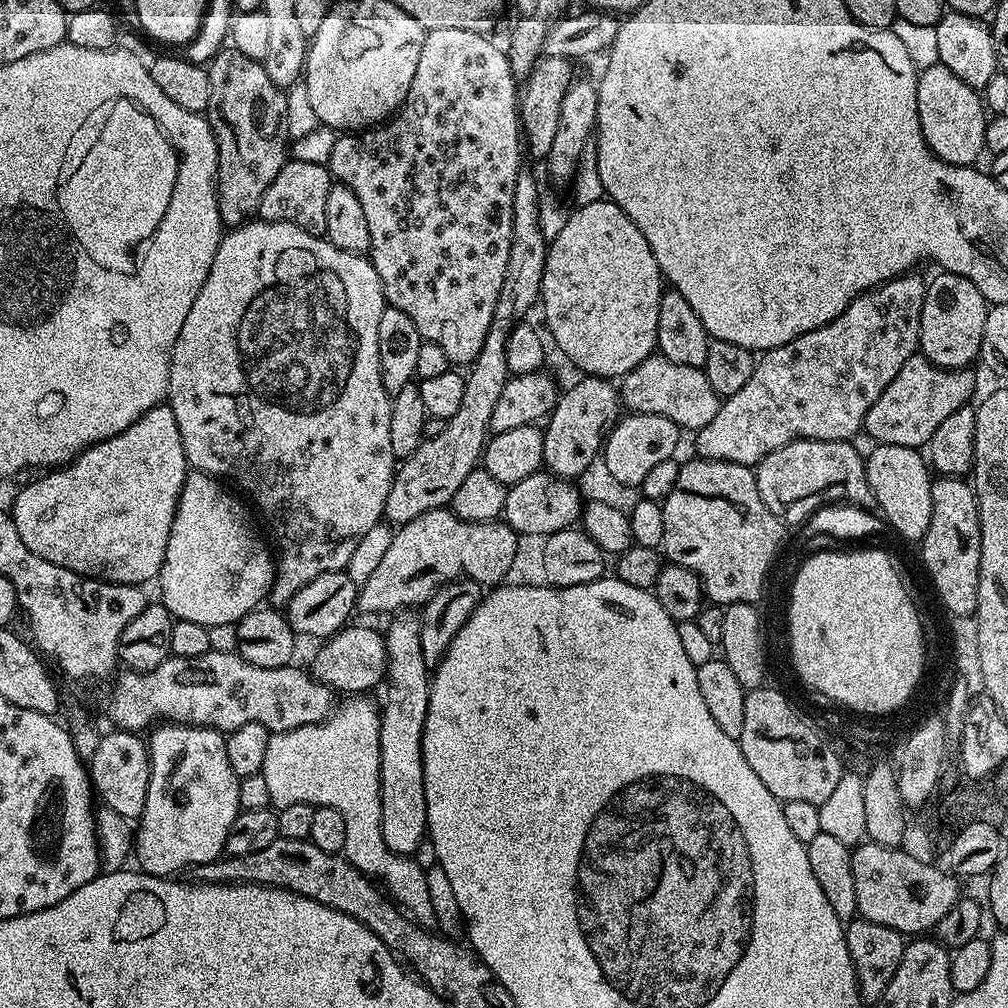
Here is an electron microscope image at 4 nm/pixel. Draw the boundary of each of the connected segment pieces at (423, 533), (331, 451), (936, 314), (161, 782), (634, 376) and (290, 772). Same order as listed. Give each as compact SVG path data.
M451 507L426 510L426 514L418 514L418 518L393 531L390 546L374 574L359 585L359 611L395 614L412 610L423 606L444 584L461 578L482 586L499 585L516 564L520 543L522 540L516 531L500 520L466 522L455 516Z
M256 218L231 229L221 239L210 266L210 274L202 290L198 290L198 298L194 298L194 306L190 306L190 314L186 314L186 322L182 322L182 334L178 334L178 342L174 342L166 403L174 410L174 422L178 422L178 434L182 434L184 453L195 471L225 481L233 480L237 484L235 487L251 501L254 508L256 503L255 511L264 515L276 539L276 577L270 593L273 605L287 605L288 600L294 598L294 594L298 594L306 582L314 582L318 574L345 571L358 542L362 542L364 535L374 525L381 523L384 515L386 494L390 494L392 477L398 467L398 457L390 446L392 397L388 395L386 386L382 386L382 370L378 362L378 322L382 322L384 307L386 301L382 282L378 278L378 270L374 270L367 255L359 256L338 250L338 246L334 246L324 236L310 234L290 222L270 222Z
M943 270L927 281L920 319L919 351L936 368L963 368L977 363L989 310L982 290L966 278Z
M164 722L153 727L151 732L152 737L146 740L150 786L146 790L146 806L134 832L134 860L140 863L137 864L139 871L168 878L180 874L176 872L183 868L184 871L190 870L195 864L219 860L225 855L226 834L230 834L234 818L242 811L238 802L240 777L230 770L230 758L226 758L226 736L220 729Z
M659 354L647 356L637 368L623 376L618 391L629 413L662 414L662 418L670 418L681 430L689 428L692 434L714 419L722 403L722 397L710 386L710 378L706 378L703 368L675 364Z
M364 694L353 695L321 724L269 735L263 773L270 790L271 807L279 810L294 802L306 802L317 808L330 806L338 810L346 822L344 859L383 885L387 895L401 909L407 910L417 924L432 930L437 925L426 869L418 866L411 855L391 852L383 841L379 766L381 713L368 699Z

